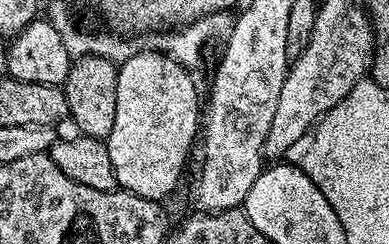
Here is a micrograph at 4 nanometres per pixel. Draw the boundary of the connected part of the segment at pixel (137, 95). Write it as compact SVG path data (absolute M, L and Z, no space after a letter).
M149 47L145 53L140 51L133 52L132 56L125 57L119 62L116 74L118 75L118 99L114 107L114 127L110 127L110 135L106 138L106 144L110 151L110 163L114 163L114 175L119 188L126 190L127 193L138 195L142 199L163 202L164 197L168 196L180 181L180 175L184 171L184 164L188 161L188 152L193 152L194 142L198 137L198 126L202 121L202 93L196 90L196 85L192 82L193 74L179 65L174 59L170 59L167 53L157 51Z

